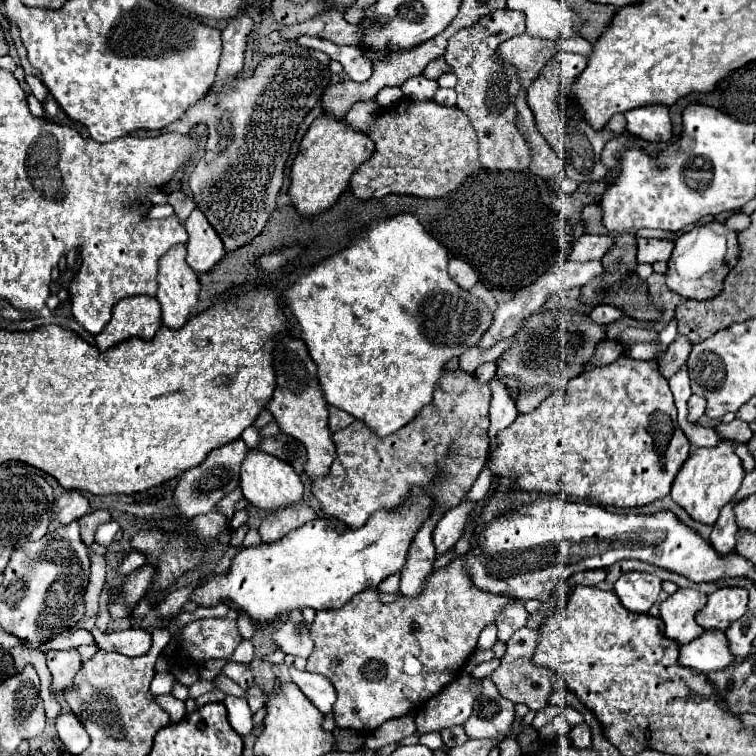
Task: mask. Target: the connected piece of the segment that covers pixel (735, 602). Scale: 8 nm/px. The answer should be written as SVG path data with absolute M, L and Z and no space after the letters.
M719 588L713 592L705 608L697 614L697 624L705 630L725 632L747 610L747 590L743 588Z

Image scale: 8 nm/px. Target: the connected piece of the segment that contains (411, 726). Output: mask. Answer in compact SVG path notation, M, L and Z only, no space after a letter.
M407 714L403 718L397 718L397 720L391 720L391 722L385 722L383 726L379 726L379 730L375 730L373 734L369 734L367 742L365 742L365 748L373 748L373 750L379 750L387 744L397 744L399 740L415 734L417 728L415 728L415 716L413 714Z

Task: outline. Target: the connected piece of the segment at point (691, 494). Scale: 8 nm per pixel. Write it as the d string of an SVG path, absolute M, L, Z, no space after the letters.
M721 442L715 448L697 448L687 458L683 468L679 470L679 474L677 474L675 482L673 482L673 488L671 488L671 498L693 520L713 526L715 520L719 518L719 510L727 502L731 502L731 498L739 490L739 486L743 482L743 476L745 476L745 470L743 470L743 466L739 462L739 456L733 452L731 442Z

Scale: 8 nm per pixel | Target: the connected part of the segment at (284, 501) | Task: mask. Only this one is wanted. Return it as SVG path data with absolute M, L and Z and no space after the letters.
M249 450L243 470L241 470L241 492L245 500L255 506L257 510L273 510L281 506L291 506L301 500L303 496L303 482L299 474L283 460L271 458L269 454L259 454L259 450Z

